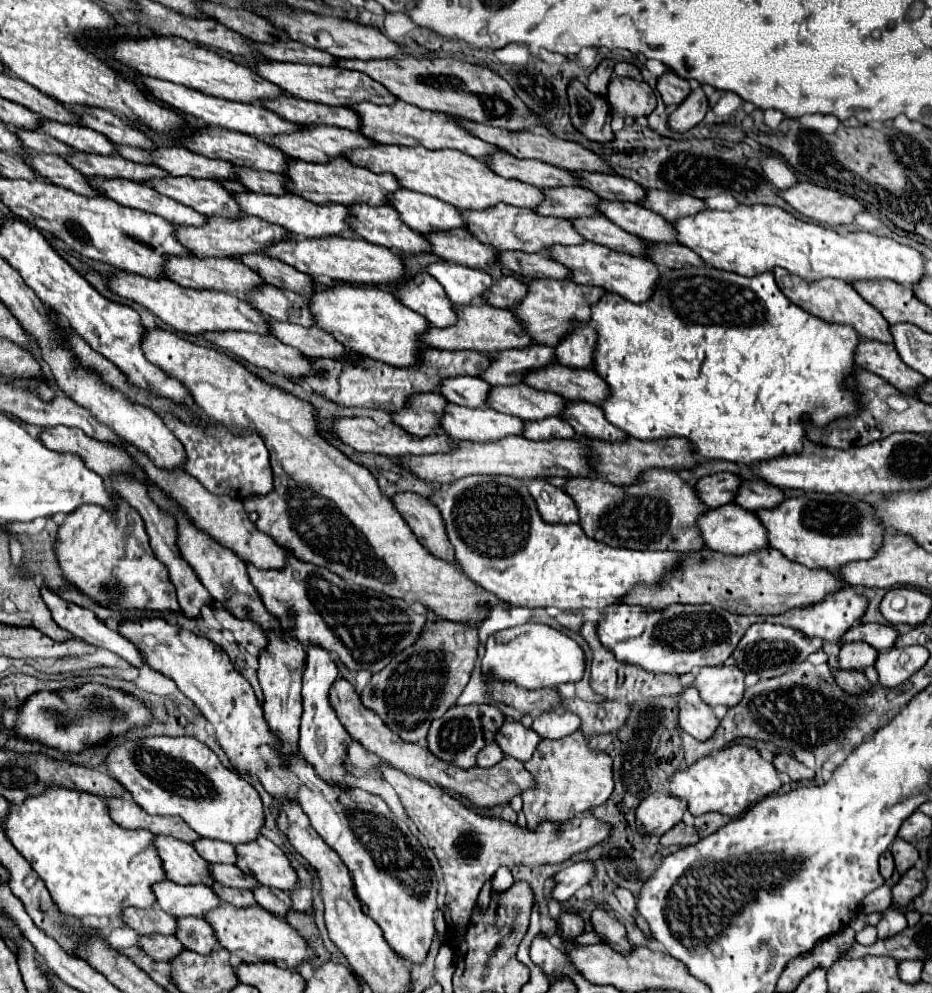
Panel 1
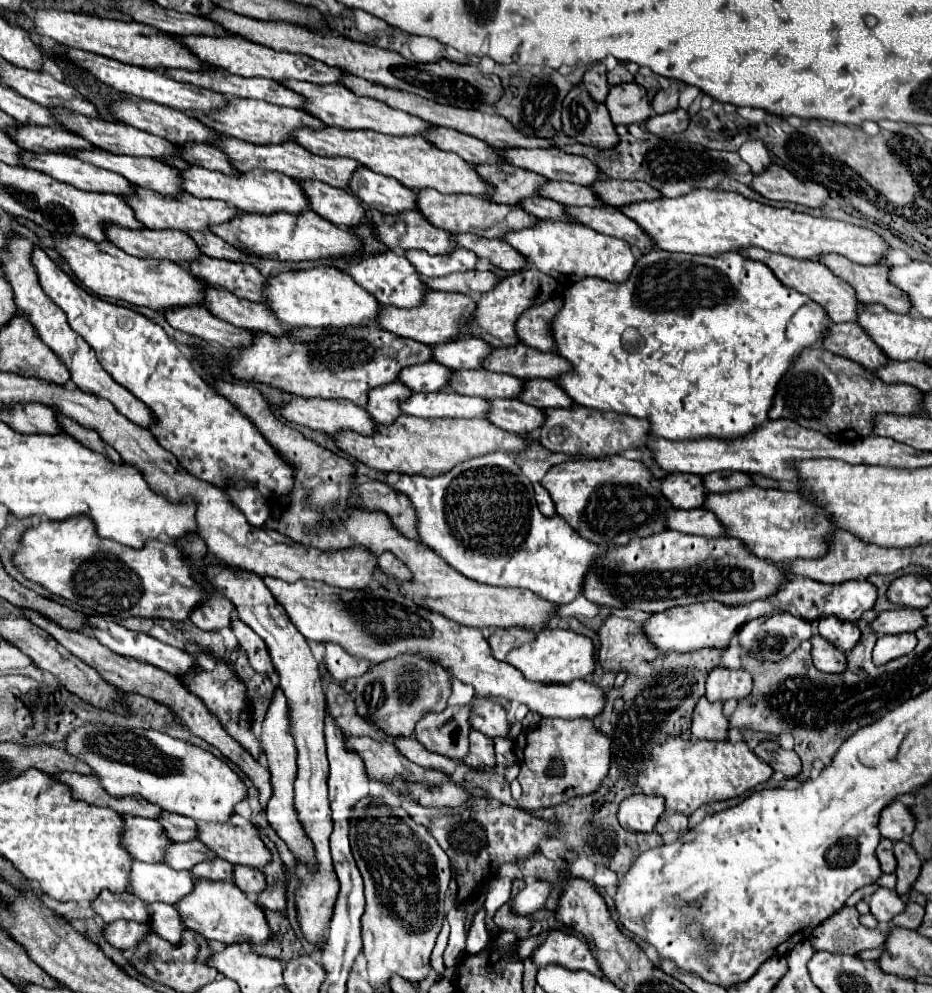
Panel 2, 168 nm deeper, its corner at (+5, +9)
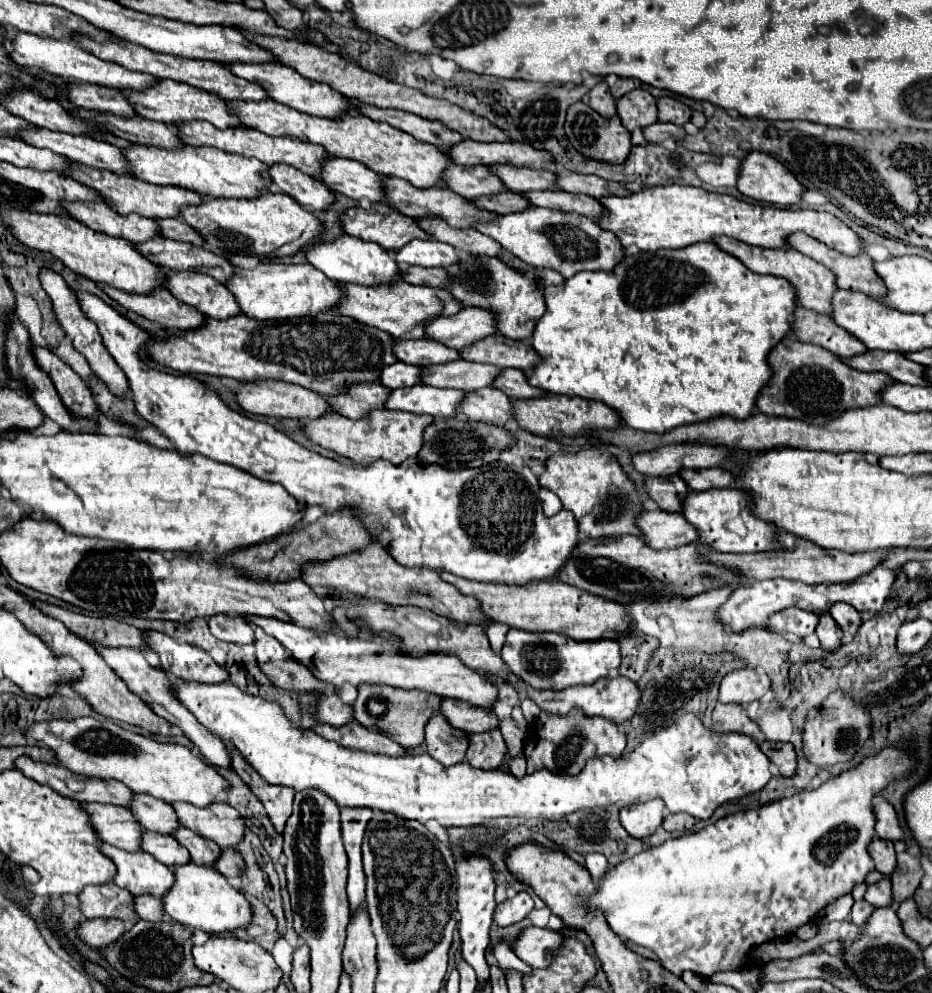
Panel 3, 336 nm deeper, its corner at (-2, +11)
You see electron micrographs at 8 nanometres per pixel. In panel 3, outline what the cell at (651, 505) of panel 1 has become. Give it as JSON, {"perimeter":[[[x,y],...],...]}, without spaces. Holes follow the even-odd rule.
{"perimeter":[[[589,449],[579,453],[555,453],[547,459],[547,469],[539,477],[539,483],[561,499],[563,509],[575,515],[583,539],[641,535],[637,525],[637,519],[643,513],[641,493],[631,477],[623,471],[615,455]]]}

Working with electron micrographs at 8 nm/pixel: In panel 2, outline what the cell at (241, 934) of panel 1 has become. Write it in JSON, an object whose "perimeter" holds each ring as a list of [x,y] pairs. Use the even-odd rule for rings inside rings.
{"perimeter":[[[196,881],[194,891],[176,903],[176,911],[180,913],[186,929],[200,933],[208,941],[216,939],[232,945],[238,943],[238,937],[242,937],[248,943],[264,945],[272,937],[264,911],[256,903],[252,903],[236,885],[220,885],[218,881]]]}

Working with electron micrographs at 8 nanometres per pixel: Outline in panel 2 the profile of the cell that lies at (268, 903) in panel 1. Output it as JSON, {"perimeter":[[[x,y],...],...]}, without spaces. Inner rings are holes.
{"perimeter":[[[234,865],[234,869],[232,869],[232,881],[248,897],[258,895],[264,889],[264,885],[266,885],[266,879],[264,879],[264,875],[258,869],[244,867],[244,865]]]}

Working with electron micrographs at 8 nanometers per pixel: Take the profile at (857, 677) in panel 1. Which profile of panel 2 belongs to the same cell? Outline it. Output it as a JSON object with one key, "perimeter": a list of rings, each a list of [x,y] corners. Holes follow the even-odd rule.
{"perimeter":[[[820,635],[812,637],[812,659],[816,669],[824,673],[844,673],[846,669],[846,655],[834,645],[828,645]]]}

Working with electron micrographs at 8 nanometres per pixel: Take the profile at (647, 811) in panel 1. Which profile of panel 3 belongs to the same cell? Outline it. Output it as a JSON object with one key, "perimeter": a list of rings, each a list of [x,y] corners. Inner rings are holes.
{"perimeter":[[[651,799],[647,803],[623,807],[619,819],[631,837],[647,839],[657,831],[657,827],[661,827],[663,811],[665,803],[661,799]]]}

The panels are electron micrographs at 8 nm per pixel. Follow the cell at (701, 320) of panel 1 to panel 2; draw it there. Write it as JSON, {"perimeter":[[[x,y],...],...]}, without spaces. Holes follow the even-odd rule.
{"perimeter":[[[654,249],[650,253],[644,253],[630,277],[624,283],[608,283],[604,279],[582,279],[572,283],[564,289],[564,305],[560,313],[552,319],[552,335],[556,353],[570,361],[572,369],[558,377],[558,385],[574,397],[578,405],[598,409],[598,411],[616,411],[626,413],[632,417],[648,419],[650,421],[650,435],[664,437],[664,439],[696,439],[696,437],[720,437],[720,439],[734,439],[742,437],[754,427],[760,427],[764,421],[768,421],[768,409],[772,407],[774,389],[780,381],[780,377],[786,373],[786,369],[792,365],[796,355],[820,343],[826,333],[828,317],[824,315],[824,309],[816,305],[810,297],[804,297],[802,293],[788,289],[782,285],[776,275],[758,261],[748,261],[740,253],[724,253],[724,257],[688,257],[688,253],[664,253],[660,249]]]}

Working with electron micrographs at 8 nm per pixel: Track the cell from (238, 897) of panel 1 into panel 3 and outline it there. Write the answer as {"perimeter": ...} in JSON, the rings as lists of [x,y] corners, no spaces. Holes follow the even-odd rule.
{"perimeter":[[[179,827],[179,831],[175,831],[173,837],[191,853],[191,861],[195,865],[213,867],[215,861],[221,857],[221,849],[219,849],[217,843],[211,843],[211,841],[203,839],[201,835],[195,835],[187,827]]]}

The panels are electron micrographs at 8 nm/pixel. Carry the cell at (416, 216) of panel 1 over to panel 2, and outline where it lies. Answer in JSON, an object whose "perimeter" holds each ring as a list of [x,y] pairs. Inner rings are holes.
{"perimeter":[[[358,167],[356,173],[350,179],[350,187],[348,187],[356,197],[360,197],[360,203],[368,209],[380,211],[380,213],[400,213],[406,209],[416,209],[416,191],[408,189],[404,185],[400,185],[396,179],[388,179],[380,173],[374,173],[366,167]]]}

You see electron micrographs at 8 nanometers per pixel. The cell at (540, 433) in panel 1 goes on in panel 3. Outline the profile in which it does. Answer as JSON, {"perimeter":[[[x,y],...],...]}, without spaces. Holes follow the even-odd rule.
{"perimeter":[[[487,387],[483,391],[467,393],[467,403],[463,403],[459,413],[463,413],[471,421],[505,427],[507,421],[513,419],[513,403],[501,389]]]}

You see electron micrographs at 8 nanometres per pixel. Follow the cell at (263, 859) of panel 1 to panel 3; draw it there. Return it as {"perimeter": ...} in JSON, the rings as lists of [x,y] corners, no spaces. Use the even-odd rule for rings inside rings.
{"perimeter":[[[173,803],[173,807],[183,827],[215,841],[223,849],[237,847],[245,837],[245,819],[229,803],[215,803],[215,807],[207,811],[187,803]]]}

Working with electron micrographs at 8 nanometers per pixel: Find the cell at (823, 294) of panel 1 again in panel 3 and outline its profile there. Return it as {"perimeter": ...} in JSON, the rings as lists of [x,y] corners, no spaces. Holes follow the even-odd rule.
{"perimeter":[[[715,239],[715,243],[727,251],[727,253],[733,253],[743,265],[747,265],[751,271],[755,273],[763,273],[763,275],[777,275],[777,277],[785,277],[787,281],[791,281],[797,289],[797,295],[799,295],[799,303],[805,307],[805,309],[813,309],[817,313],[827,313],[831,315],[833,313],[833,295],[837,291],[837,283],[835,283],[835,275],[831,275],[831,271],[813,261],[811,257],[787,247],[783,251],[767,251],[763,247],[747,247],[747,243],[739,243],[737,239]]]}

